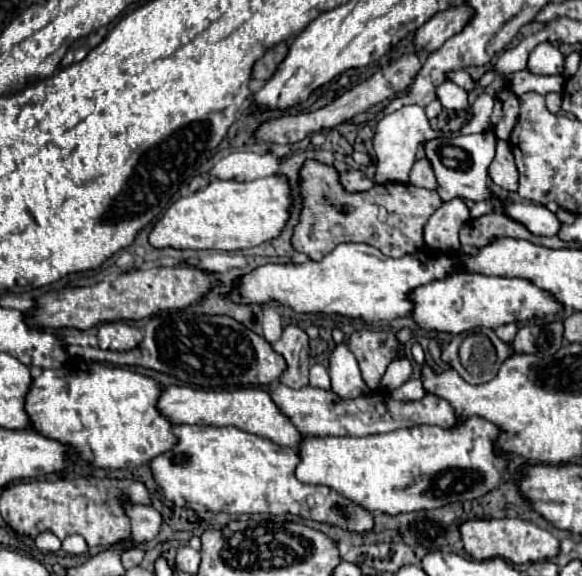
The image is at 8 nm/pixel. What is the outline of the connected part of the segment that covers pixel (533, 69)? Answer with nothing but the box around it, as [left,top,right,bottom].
[528,43,564,75]

